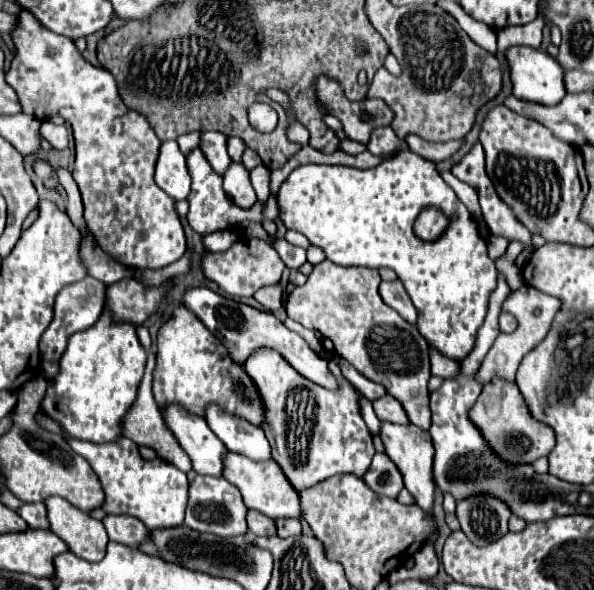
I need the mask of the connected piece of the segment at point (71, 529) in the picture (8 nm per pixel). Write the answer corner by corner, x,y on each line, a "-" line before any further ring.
49,497
45,501
47,505
47,513
51,517
51,531
55,531
67,545
69,545
69,551
75,553
77,557
85,559
85,561
101,561
107,553
107,533
105,533
105,527
101,521
93,519
89,513
77,509
75,505
71,505
67,499
63,497

